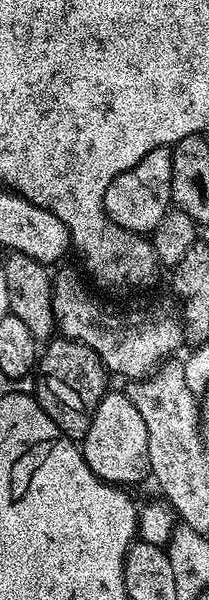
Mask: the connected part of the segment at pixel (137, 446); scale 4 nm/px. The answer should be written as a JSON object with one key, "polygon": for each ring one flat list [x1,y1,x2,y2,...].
{"polygon":[[108,390,93,413,93,421,81,440,81,450,89,469,104,483,125,485,121,483,139,483,148,478,149,433,145,433,145,421,137,413,130,394]]}

